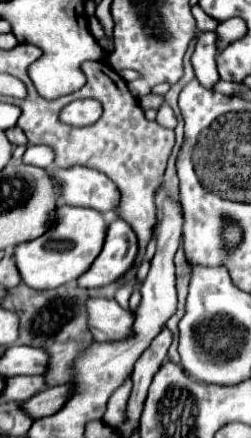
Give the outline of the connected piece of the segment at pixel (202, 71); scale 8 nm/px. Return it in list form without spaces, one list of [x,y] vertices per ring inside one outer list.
[[[211,31],[211,33],[199,33],[199,39],[197,39],[197,47],[195,47],[195,53],[191,57],[193,61],[193,69],[195,69],[195,75],[199,79],[199,83],[205,87],[205,89],[213,89],[215,83],[219,81],[219,73],[217,73],[217,33]]]

